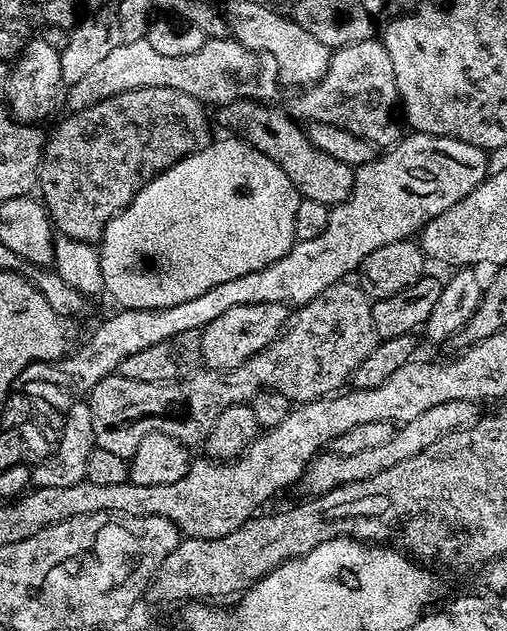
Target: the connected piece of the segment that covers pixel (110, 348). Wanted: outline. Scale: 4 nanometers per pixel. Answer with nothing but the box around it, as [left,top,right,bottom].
[18,132,489,412]

